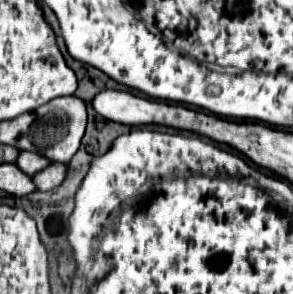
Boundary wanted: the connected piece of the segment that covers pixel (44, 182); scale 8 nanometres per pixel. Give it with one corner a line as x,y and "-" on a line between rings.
52,163
44,171
36,173
34,175
34,183
36,183
38,191
52,191
52,189
56,189
64,181
66,171
68,171
68,165
64,165
64,163

